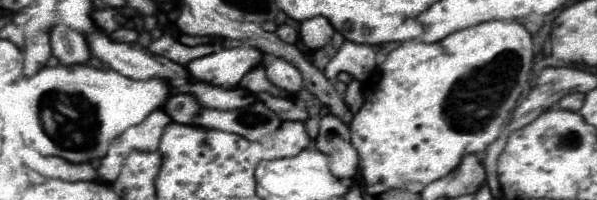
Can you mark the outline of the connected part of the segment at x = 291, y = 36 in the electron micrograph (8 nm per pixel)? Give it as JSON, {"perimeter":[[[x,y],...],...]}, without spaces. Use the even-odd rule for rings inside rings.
{"perimeter":[[[287,24],[279,26],[275,34],[277,34],[283,42],[289,42],[289,44],[295,44],[295,42],[297,42],[297,30],[291,28],[291,26],[287,26]]]}

